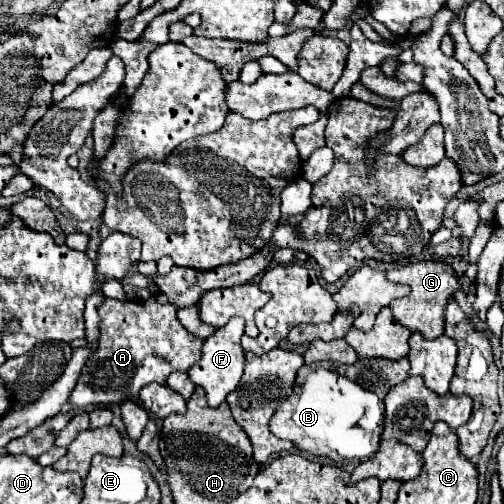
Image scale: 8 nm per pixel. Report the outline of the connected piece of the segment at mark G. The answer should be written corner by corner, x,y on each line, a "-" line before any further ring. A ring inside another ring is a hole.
421,260
415,264
403,266
403,268
389,270
387,280
395,282
395,284
407,284
411,288
411,294
407,298
395,300
389,306
393,316
397,318
397,322
401,322
411,332
419,332
425,340
441,336
443,334
443,312
445,312
447,300
451,298
451,294
462,288
458,277
451,272
449,264

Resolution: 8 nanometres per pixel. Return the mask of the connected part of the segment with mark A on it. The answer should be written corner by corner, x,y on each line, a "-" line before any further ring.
163,294
127,302
105,298
97,312
101,316
99,344
85,362
85,368
81,368
79,380
69,396
69,406
73,410
107,408
109,404
135,400
139,388
151,382
165,384
171,372
187,372
187,368
191,368
201,356
203,342
179,324
175,316
177,308
169,304

